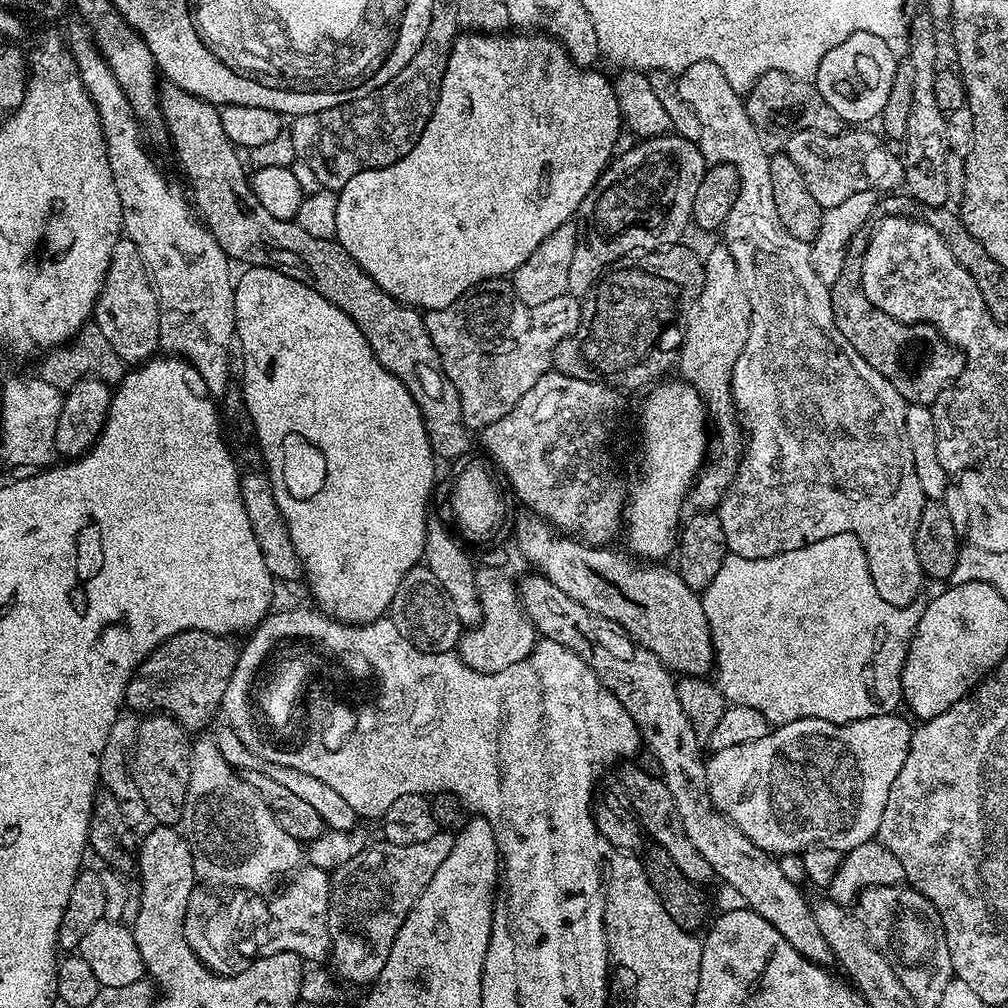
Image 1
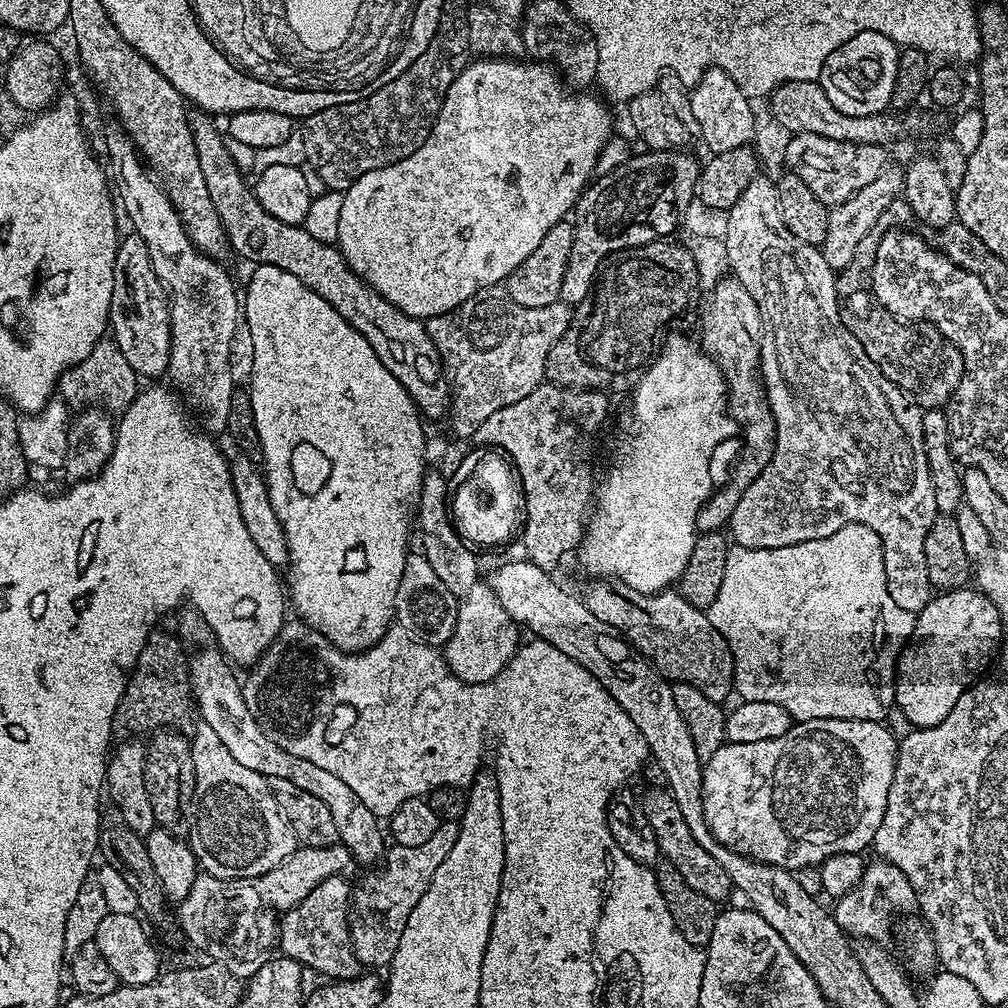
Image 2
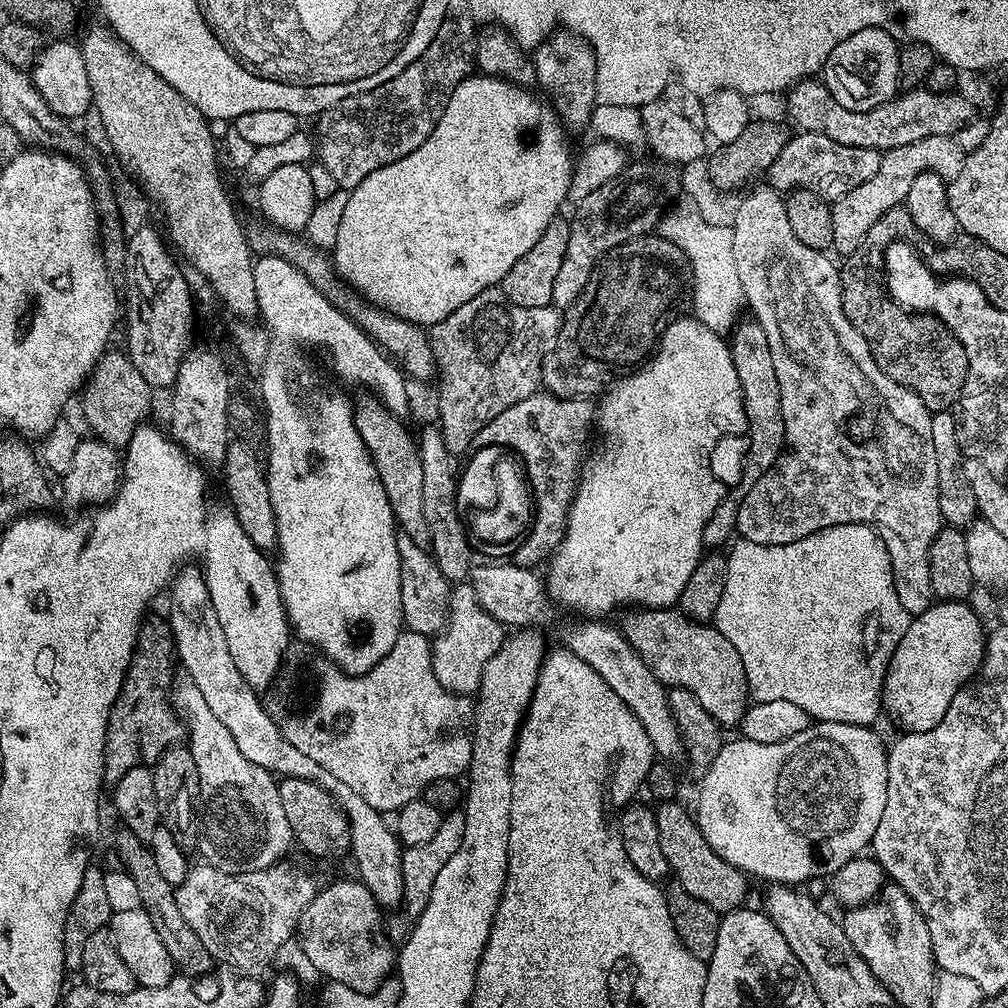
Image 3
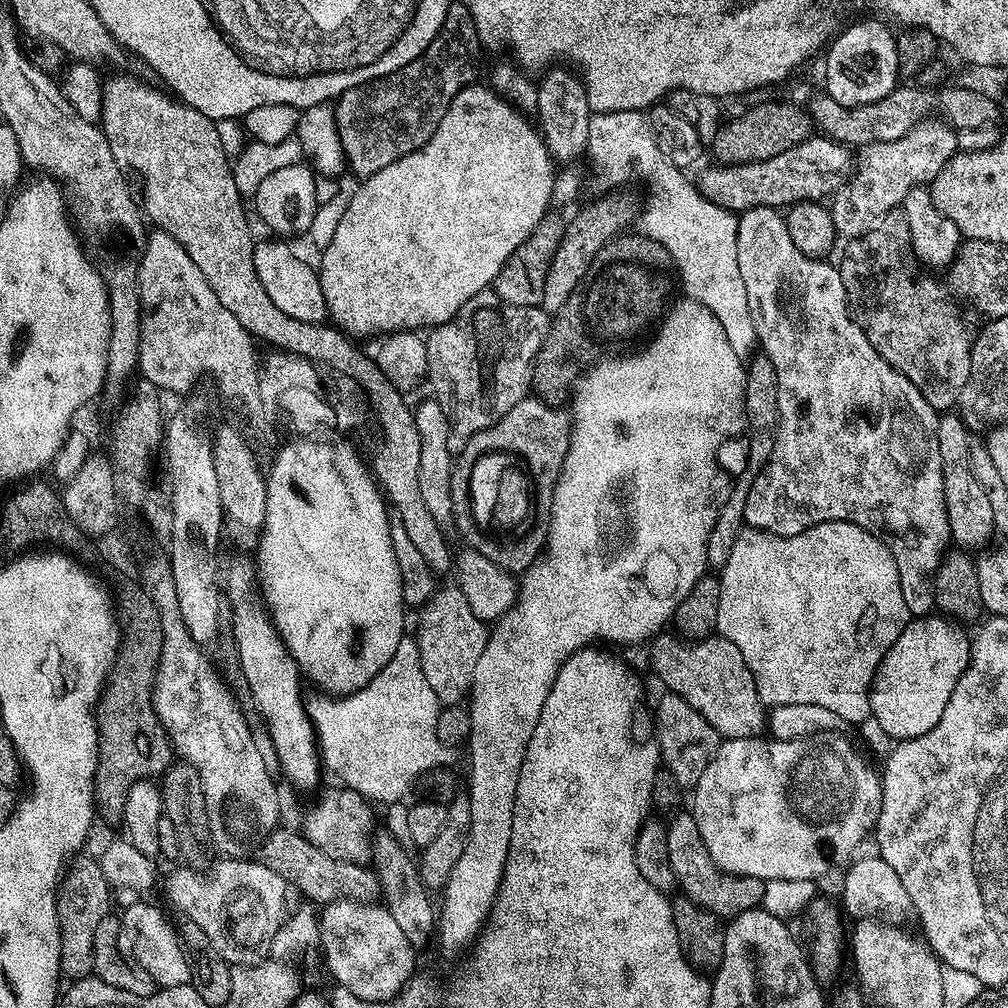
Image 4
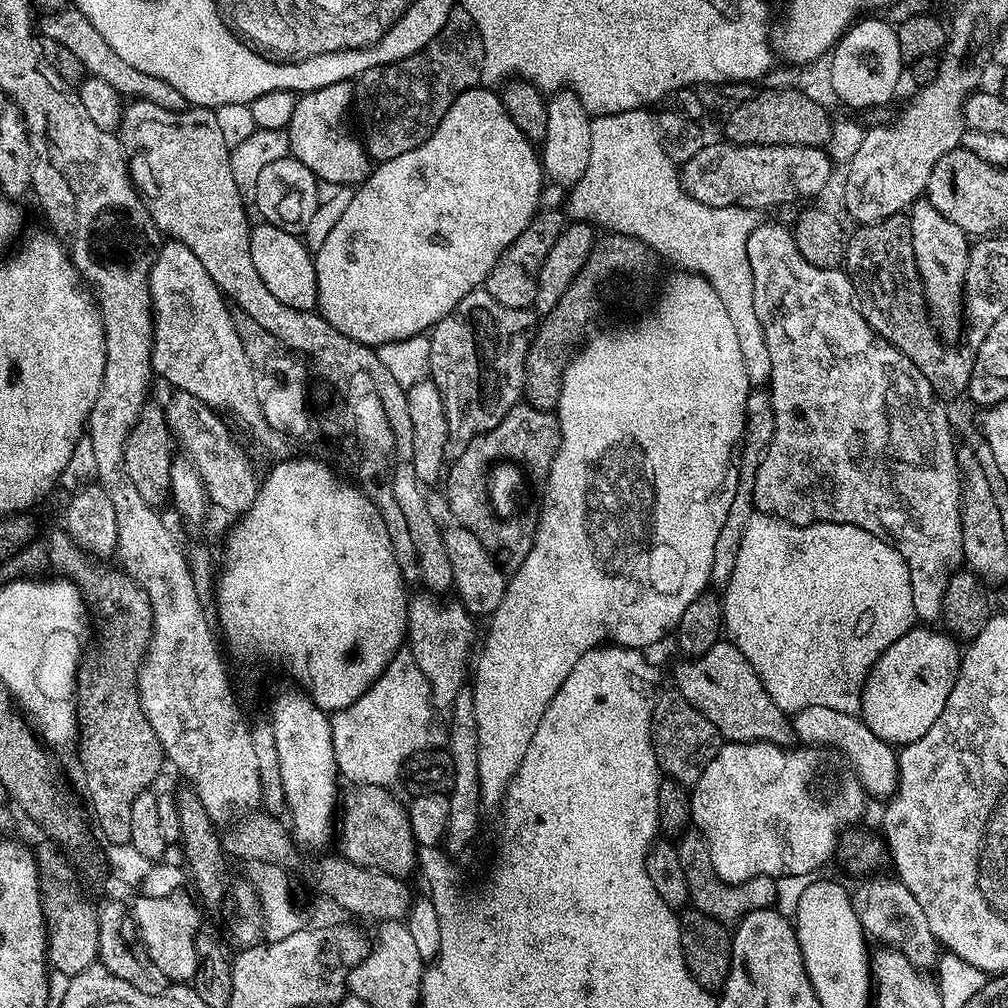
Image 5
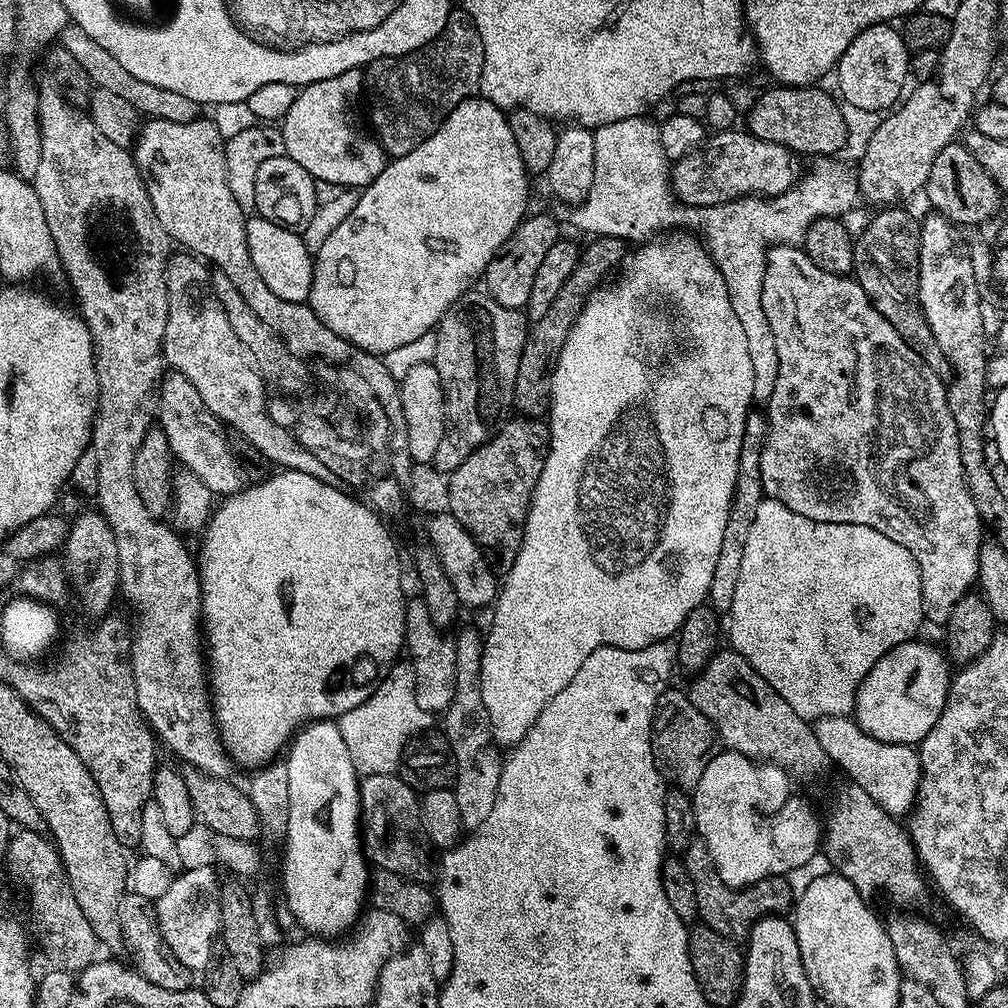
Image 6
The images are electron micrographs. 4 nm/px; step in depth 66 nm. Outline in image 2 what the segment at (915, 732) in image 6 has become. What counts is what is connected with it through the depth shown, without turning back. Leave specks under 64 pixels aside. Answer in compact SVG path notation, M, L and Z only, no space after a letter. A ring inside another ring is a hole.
M972 586L933 595L932 601L915 617L912 637L896 662L895 707L898 712L900 708L913 729L918 729L938 726L954 710L954 702L962 698L964 691L989 671L1002 647L1000 635L1005 635L1006 629L1000 621L998 606Z

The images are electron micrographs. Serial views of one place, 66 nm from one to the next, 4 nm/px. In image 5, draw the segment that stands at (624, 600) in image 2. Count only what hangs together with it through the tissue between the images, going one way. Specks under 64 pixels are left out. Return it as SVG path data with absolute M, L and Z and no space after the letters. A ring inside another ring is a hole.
M721 638L705 656L684 658L681 661L676 668L675 691L679 692L682 698L686 698L686 702L690 702L690 706L698 709L711 724L723 726L722 736L725 741L738 744L763 742L781 746L793 743L794 737L789 717L776 705L774 698L770 698L770 694L766 694L754 666L750 666L750 662L746 662L746 654L742 654L742 650L733 646L731 640Z

